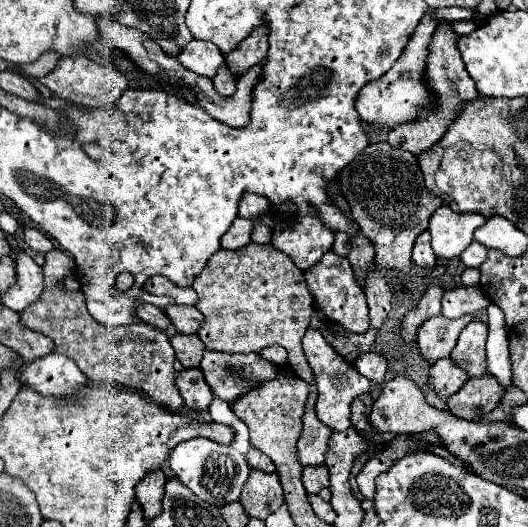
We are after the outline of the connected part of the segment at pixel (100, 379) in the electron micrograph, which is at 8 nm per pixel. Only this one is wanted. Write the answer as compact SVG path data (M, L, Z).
M53 249L45 255L43 277L45 287L41 297L27 305L21 311L21 323L27 329L39 331L53 339L55 347L53 353L61 353L75 361L75 365L87 375L91 383L111 383L111 385L125 385L133 391L139 391L151 397L155 403L179 411L183 407L183 399L175 387L175 351L171 349L169 337L165 331L155 329L143 321L131 325L99 325L85 307L85 297L81 291L65 291L63 279L75 273L75 261L59 251Z

